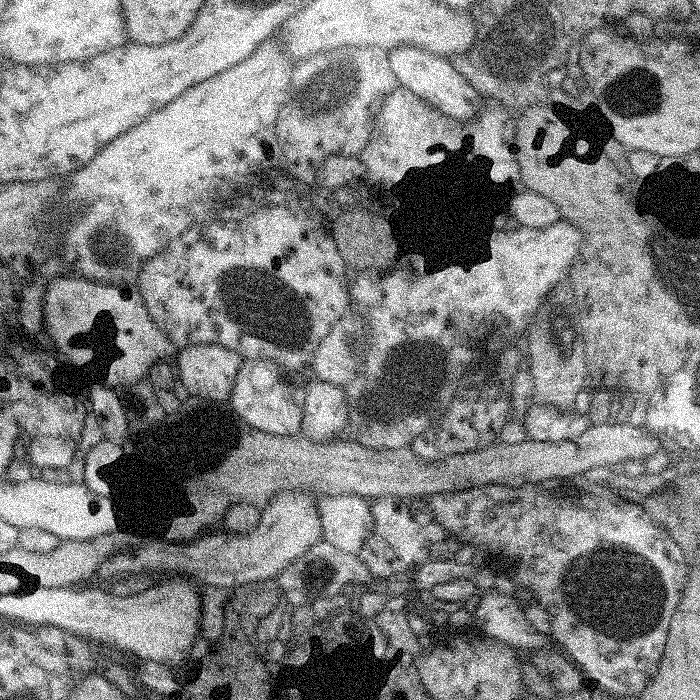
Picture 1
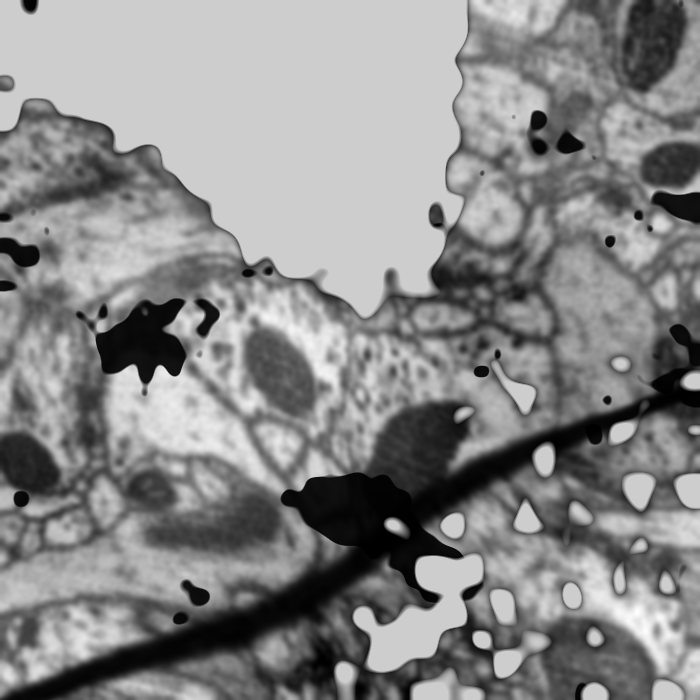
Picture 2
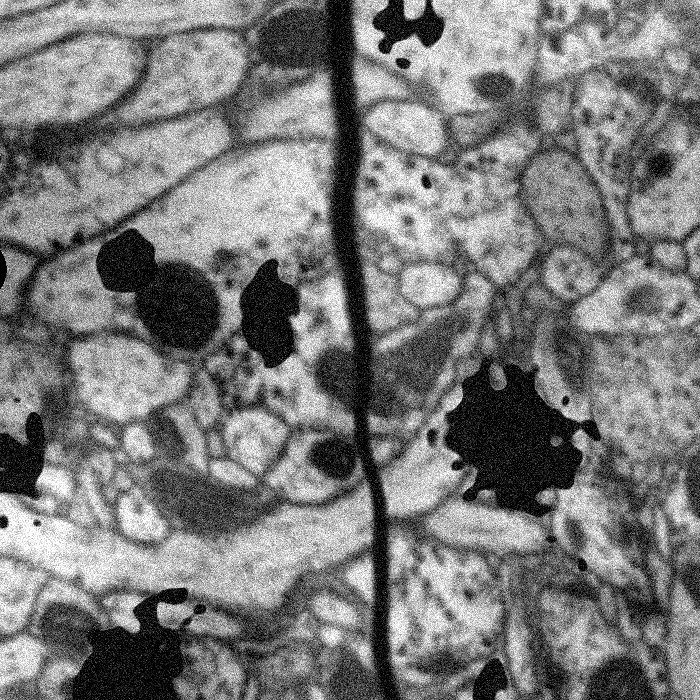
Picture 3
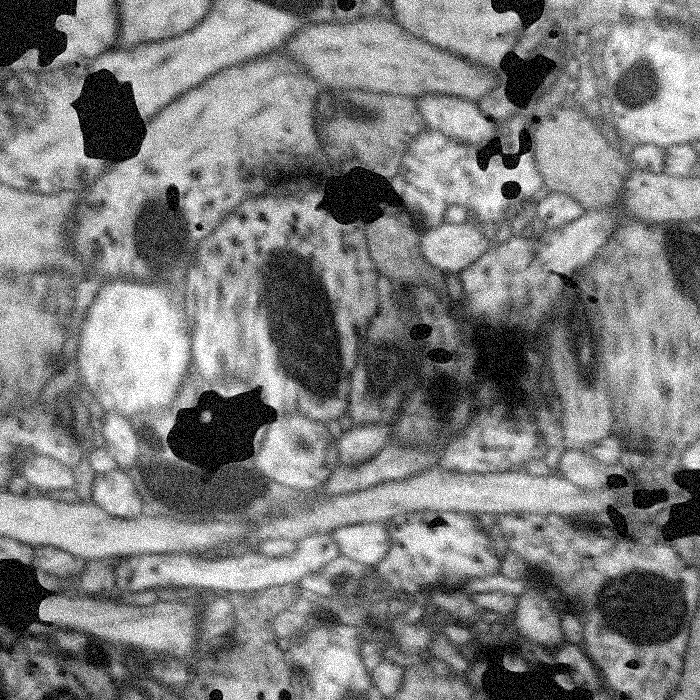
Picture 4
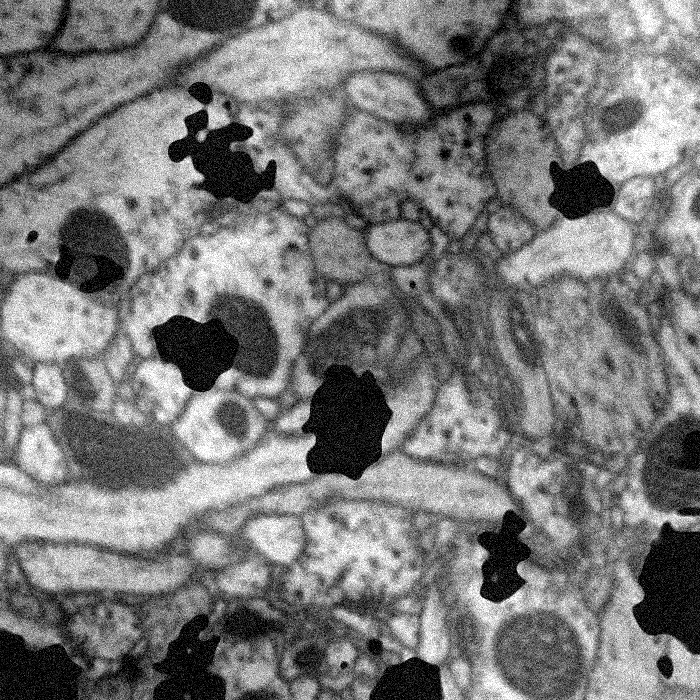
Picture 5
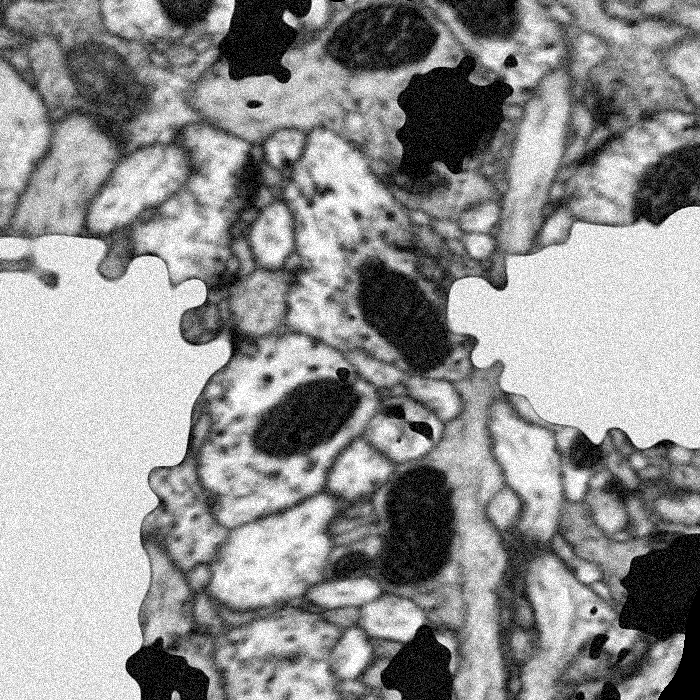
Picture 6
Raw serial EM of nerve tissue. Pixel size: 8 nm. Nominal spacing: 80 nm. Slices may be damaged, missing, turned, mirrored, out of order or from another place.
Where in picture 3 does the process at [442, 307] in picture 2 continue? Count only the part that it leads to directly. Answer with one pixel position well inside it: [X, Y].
[428, 285]

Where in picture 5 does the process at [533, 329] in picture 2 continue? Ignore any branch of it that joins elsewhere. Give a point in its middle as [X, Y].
[507, 229]

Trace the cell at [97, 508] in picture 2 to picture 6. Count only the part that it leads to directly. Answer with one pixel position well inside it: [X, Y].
[329, 594]

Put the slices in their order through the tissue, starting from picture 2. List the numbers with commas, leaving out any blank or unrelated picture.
2, 6, 1, 4, 5, 3

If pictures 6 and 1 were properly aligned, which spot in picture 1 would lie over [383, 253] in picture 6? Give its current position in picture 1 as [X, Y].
[473, 346]

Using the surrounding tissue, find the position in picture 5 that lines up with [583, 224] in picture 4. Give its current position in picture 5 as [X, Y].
[523, 256]

